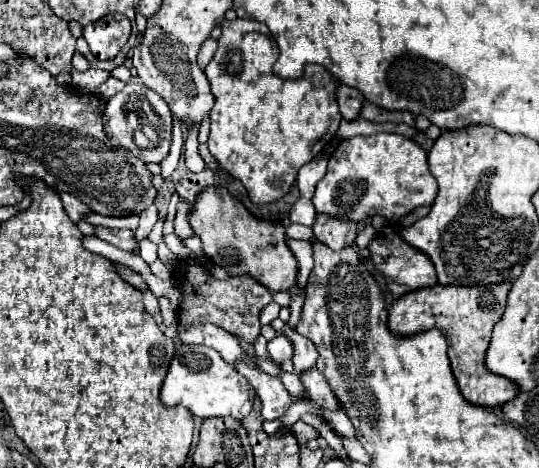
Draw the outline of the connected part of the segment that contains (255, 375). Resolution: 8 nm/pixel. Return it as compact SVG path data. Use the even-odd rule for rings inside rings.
M234 361L232 365L238 373L242 373L250 381L256 395L260 397L264 419L272 421L272 419L278 419L280 415L286 413L286 409L290 407L292 401L290 401L290 393L286 391L286 387L282 385L280 379L274 379L274 377L266 375L258 367L252 367L244 361Z

